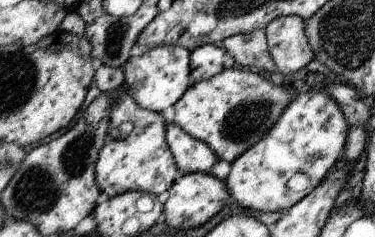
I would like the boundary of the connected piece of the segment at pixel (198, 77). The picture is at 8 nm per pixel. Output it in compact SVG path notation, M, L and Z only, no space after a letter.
M206 44L192 51L192 84L212 80L235 65L233 57L220 44Z

